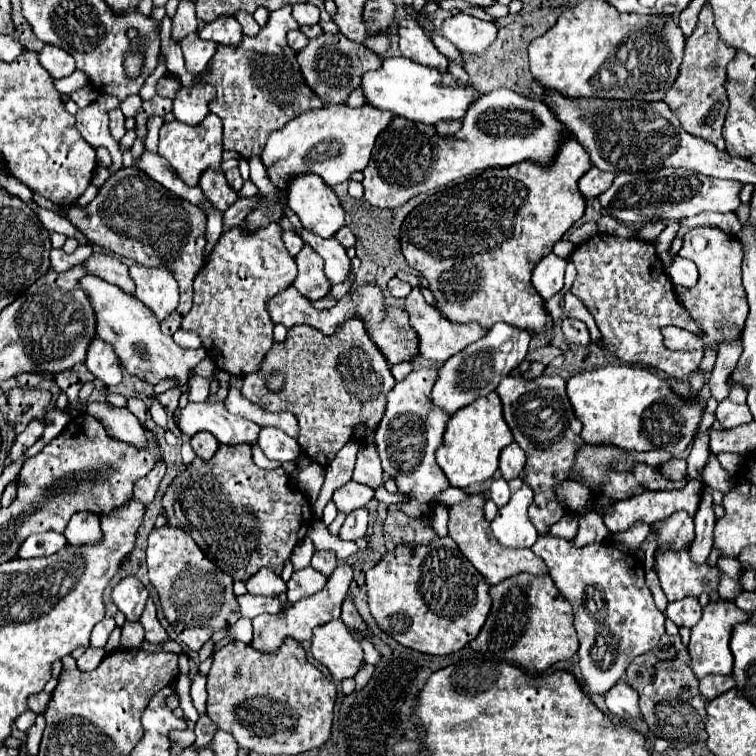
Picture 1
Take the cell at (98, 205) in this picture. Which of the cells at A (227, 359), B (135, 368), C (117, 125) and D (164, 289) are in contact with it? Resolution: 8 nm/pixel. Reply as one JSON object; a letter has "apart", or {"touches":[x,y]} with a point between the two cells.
{"A":{"touches":[192,297]},"B":{"touches":[162,330]},"C":"apart","D":{"touches":[172,276]}}

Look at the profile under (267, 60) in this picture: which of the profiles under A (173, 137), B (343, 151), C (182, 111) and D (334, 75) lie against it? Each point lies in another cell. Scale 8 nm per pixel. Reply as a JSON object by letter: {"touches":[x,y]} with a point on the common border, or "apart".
{"A":{"touches":[222,126]},"B":{"touches":[285,124]},"C":{"touches":[213,88]},"D":{"touches":[305,81]}}

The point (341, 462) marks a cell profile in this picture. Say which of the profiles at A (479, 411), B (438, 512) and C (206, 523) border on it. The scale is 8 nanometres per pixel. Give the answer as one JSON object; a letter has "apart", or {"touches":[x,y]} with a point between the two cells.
{"A":"apart","B":"apart","C":{"touches":[312,511]}}

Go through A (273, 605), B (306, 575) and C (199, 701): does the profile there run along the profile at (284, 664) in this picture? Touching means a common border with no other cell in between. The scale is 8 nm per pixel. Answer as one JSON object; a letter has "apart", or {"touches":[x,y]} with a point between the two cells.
{"A":"apart","B":"apart","C":{"touches":[206,695]}}

